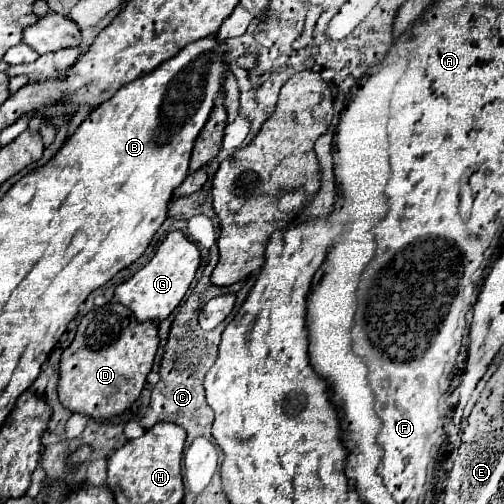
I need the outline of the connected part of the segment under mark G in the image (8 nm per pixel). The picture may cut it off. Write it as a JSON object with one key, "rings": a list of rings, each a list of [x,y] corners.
{"rings":[[[172,231],[162,245],[156,249],[156,255],[152,257],[152,261],[140,269],[134,277],[130,277],[126,283],[116,287],[116,299],[130,307],[134,311],[134,315],[142,321],[150,319],[150,321],[162,321],[166,319],[184,299],[186,291],[190,289],[190,283],[200,267],[200,249],[196,247],[196,243],[192,243],[182,231]]]}

